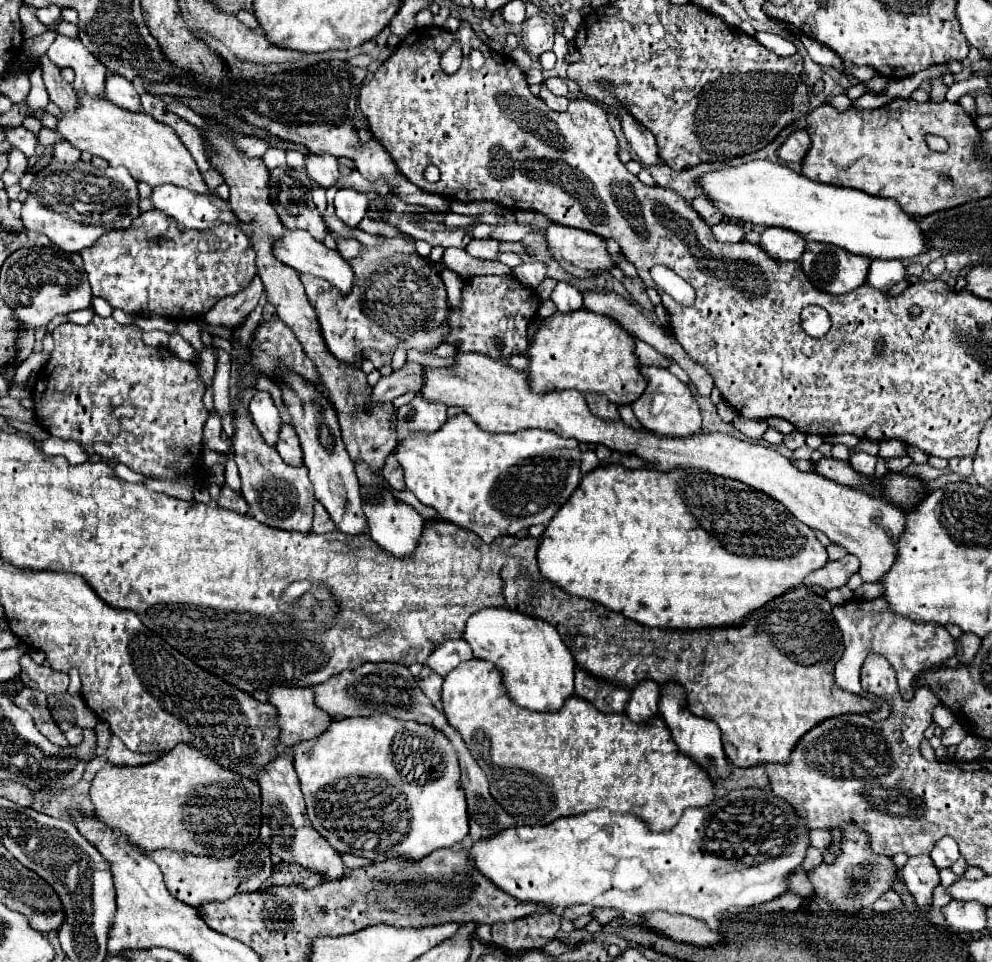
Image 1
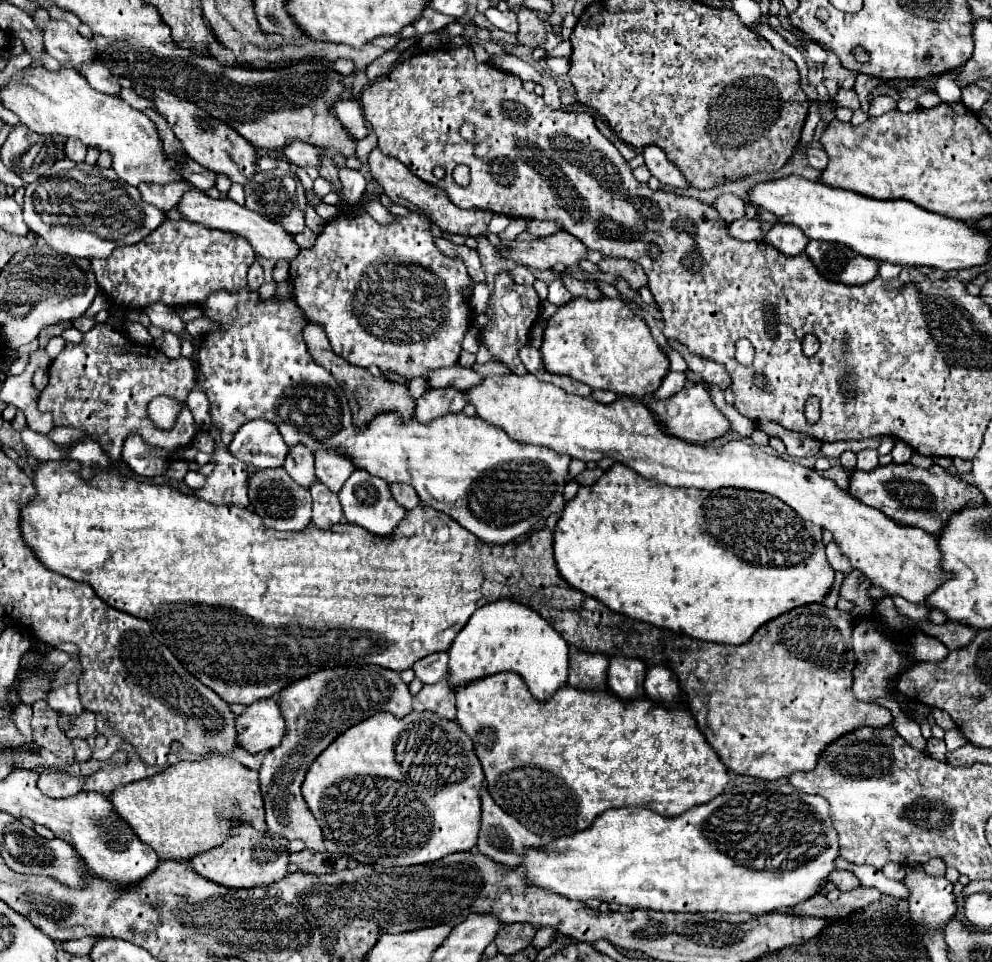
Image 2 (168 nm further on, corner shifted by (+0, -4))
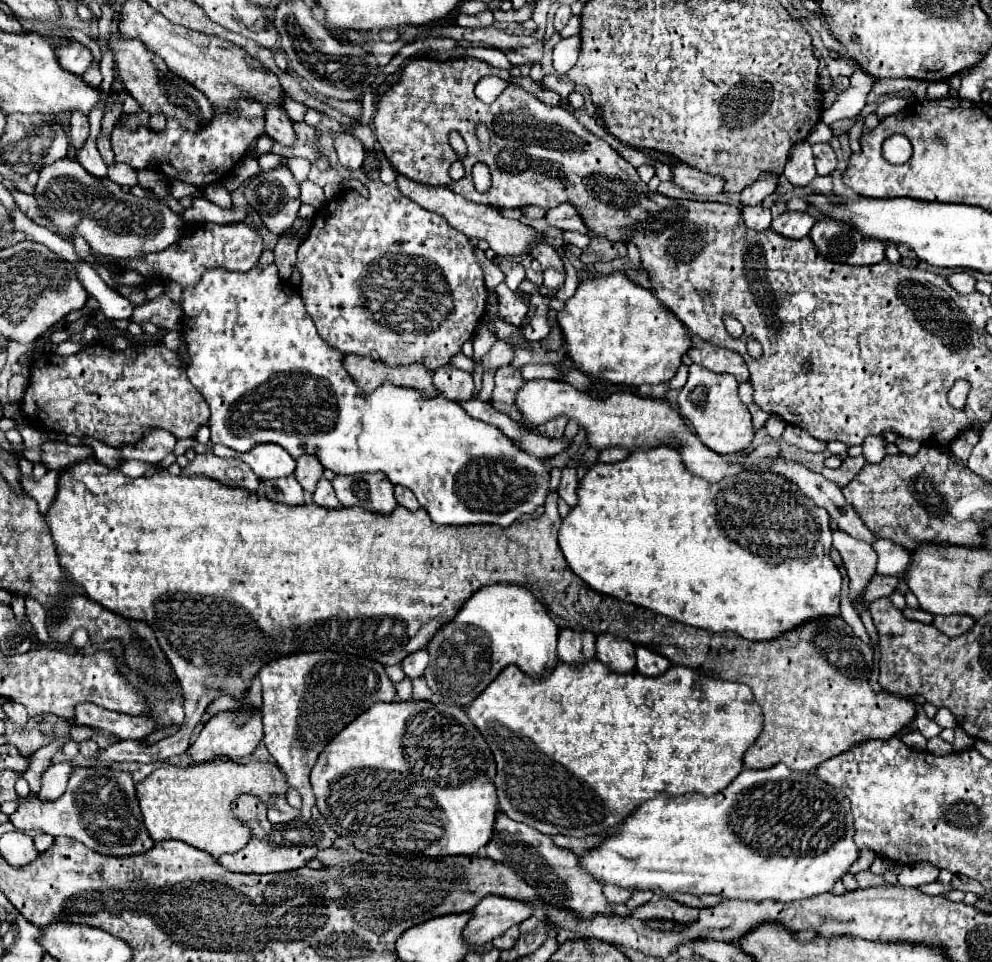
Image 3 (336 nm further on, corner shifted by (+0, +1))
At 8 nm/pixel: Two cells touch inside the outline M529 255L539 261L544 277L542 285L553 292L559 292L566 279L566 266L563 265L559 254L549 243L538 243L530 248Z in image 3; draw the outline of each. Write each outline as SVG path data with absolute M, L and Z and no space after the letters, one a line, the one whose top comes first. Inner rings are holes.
M538 243L530 248L529 255L531 258L539 261L541 272L549 269L556 269L565 275L566 266L563 265L559 254L554 250L549 243Z
M556 269L544 270L541 272L544 277L542 283L545 288L552 290L553 292L559 292L563 288L565 282L565 275L562 275L561 272L557 272Z

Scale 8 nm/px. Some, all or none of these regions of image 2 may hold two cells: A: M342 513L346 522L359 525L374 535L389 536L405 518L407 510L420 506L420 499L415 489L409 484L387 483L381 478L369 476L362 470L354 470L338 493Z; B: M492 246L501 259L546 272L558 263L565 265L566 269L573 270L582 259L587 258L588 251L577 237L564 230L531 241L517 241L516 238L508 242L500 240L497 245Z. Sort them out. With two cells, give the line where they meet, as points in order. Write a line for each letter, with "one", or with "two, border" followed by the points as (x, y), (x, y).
A: two, border (390, 484), (389, 490), (392, 498), (406, 510)
B: one

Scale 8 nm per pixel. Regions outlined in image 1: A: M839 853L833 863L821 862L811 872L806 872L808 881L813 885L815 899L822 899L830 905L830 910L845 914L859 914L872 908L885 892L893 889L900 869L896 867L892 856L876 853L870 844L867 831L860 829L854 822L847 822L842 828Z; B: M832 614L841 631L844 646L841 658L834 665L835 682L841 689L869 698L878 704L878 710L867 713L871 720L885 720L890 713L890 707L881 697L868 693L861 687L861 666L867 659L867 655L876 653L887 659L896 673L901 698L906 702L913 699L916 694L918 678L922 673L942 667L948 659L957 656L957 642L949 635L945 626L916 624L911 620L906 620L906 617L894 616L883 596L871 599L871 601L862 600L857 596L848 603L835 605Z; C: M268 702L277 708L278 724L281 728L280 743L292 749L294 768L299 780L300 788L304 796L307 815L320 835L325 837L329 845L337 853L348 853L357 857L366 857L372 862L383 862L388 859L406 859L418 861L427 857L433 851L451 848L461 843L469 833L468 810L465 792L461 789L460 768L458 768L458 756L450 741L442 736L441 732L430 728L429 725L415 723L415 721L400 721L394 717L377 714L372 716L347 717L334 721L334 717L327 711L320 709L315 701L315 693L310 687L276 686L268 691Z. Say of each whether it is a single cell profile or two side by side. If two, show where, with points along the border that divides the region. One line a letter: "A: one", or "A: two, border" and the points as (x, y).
A: one
B: one
C: two, border (334, 721), (315, 738), (299, 740), (290, 747)

